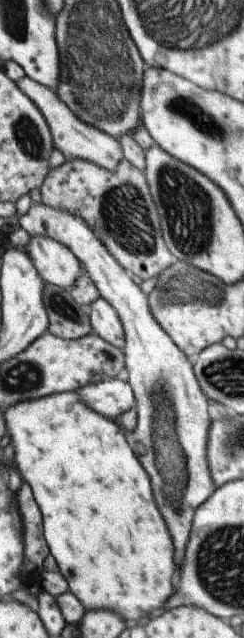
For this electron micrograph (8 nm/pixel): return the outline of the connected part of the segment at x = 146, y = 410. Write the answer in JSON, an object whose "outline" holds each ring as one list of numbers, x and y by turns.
{"outline":[[31,203,27,212,21,215,17,221,17,227,23,228,29,236,42,235,50,237,62,243,84,265,85,273,91,278,97,293,116,311,120,319,124,333,122,352,124,355,124,367,127,370,127,383,132,387,136,413,135,429,132,432,124,432,126,442,130,445,133,453,137,455,137,461,143,466,145,473,151,479,153,499,157,503,157,509,164,519,171,543,173,546,172,560,174,561,174,591,185,544,192,529,192,517,198,505,201,505,216,488,211,479,206,448,208,447,208,429,210,424,207,414,207,398,195,379,192,365,186,360,185,354,173,343,173,340,157,325,148,308,146,296,139,290,138,285,131,280,131,274,126,272,109,255,103,244,93,235,84,220,73,214,54,210,43,204]]}

